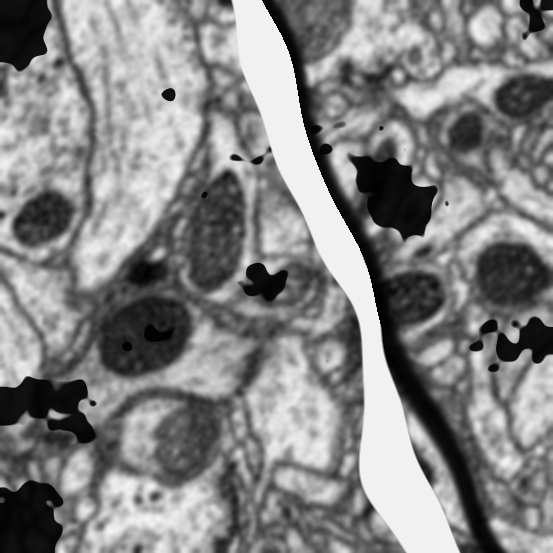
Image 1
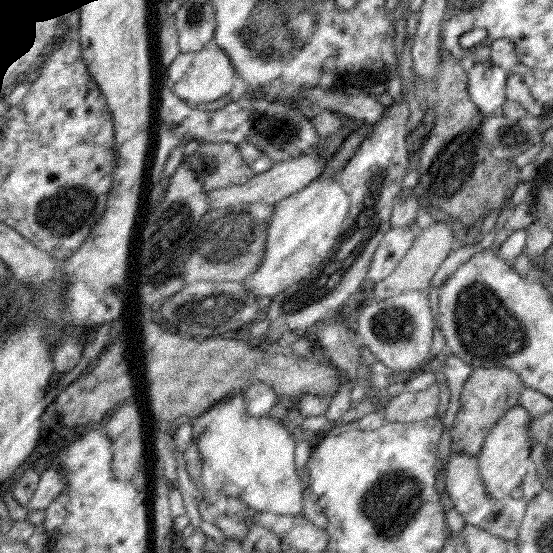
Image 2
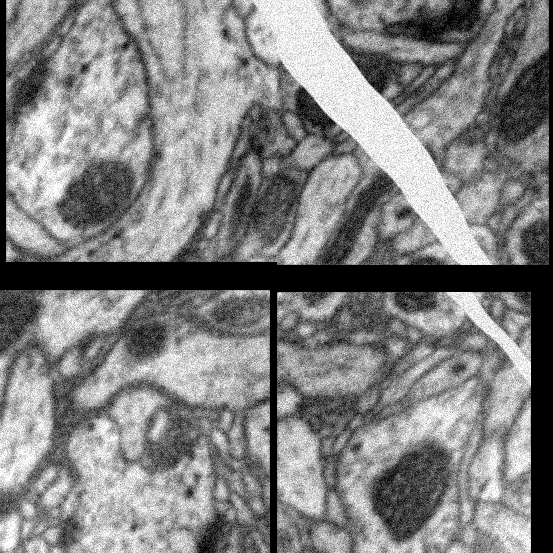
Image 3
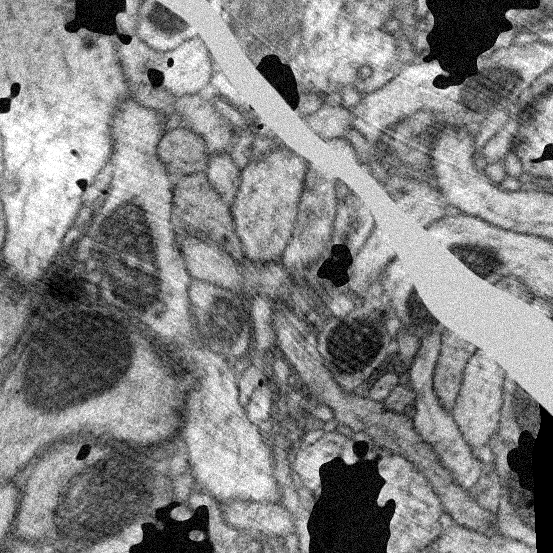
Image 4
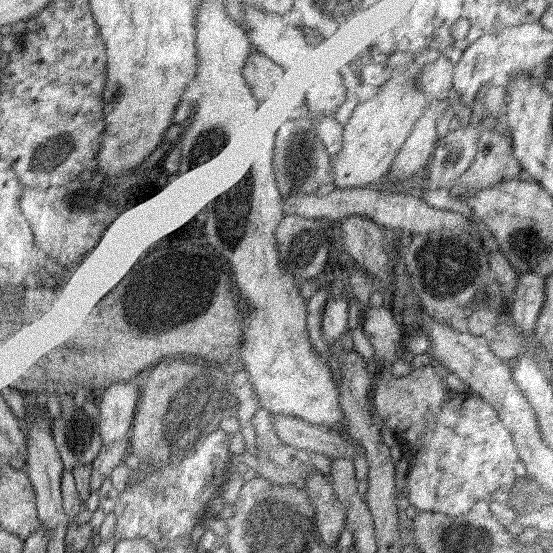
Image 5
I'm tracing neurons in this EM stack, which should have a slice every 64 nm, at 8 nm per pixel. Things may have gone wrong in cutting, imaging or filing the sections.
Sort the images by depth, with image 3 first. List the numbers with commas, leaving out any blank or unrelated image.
3, 2, 1, 4, 5

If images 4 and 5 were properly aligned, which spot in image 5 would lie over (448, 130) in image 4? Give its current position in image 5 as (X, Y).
(529, 94)

